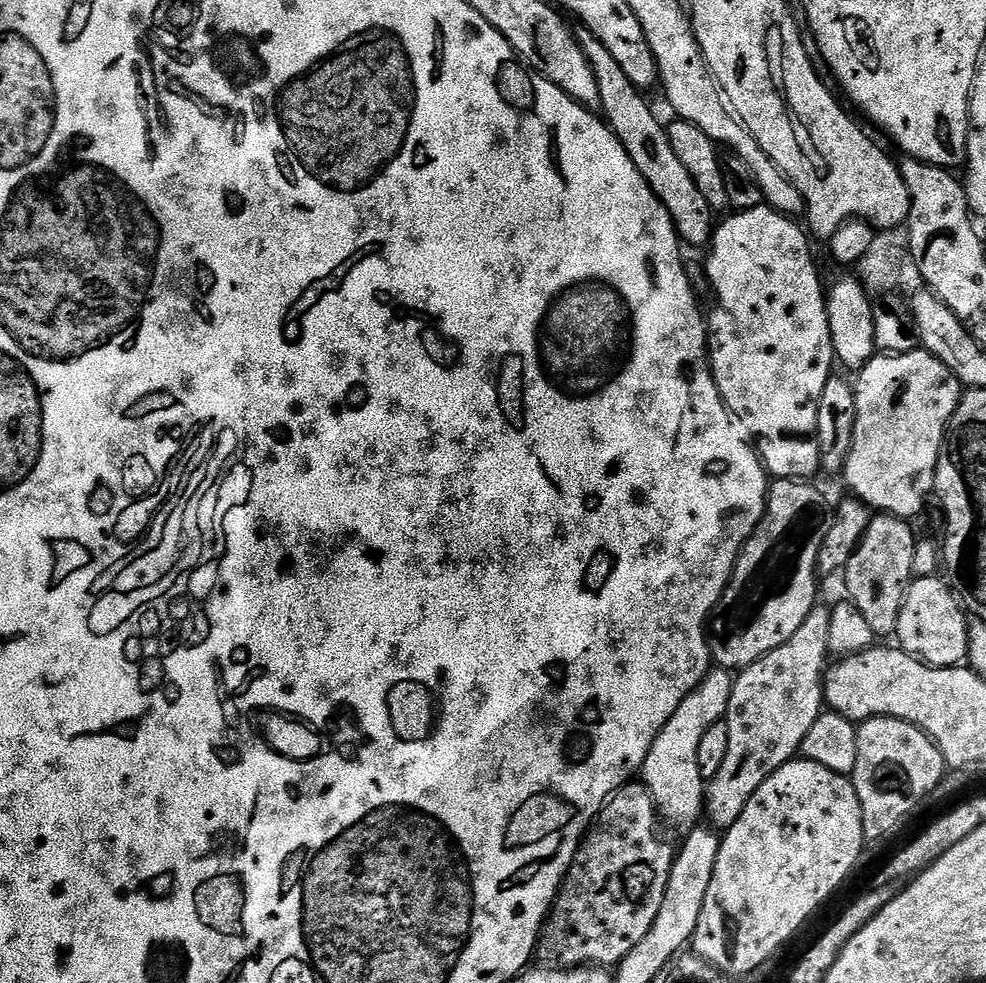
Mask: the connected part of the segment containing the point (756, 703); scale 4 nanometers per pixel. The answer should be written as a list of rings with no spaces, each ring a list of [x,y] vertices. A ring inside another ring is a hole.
[[[817,606],[794,630],[794,638],[778,646],[778,650],[770,650],[735,677],[726,717],[730,730],[726,759],[704,789],[702,816],[713,829],[734,826],[742,818],[746,802],[754,798],[754,790],[799,753],[802,738],[826,708],[824,678],[830,664],[829,642],[830,611]]]

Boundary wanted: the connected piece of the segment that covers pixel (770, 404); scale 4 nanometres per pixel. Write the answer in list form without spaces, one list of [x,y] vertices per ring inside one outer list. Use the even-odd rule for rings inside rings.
[[[761,206],[758,208],[751,208],[745,212],[736,212],[732,214],[732,217],[725,222],[724,225],[717,227],[712,233],[712,242],[710,247],[707,249],[706,255],[708,255],[708,260],[706,259],[706,273],[707,273],[707,283],[710,288],[716,291],[716,304],[717,308],[713,310],[712,316],[707,317],[706,327],[708,330],[708,363],[712,366],[712,377],[714,382],[718,386],[720,391],[720,397],[724,399],[724,405],[728,407],[728,411],[732,413],[733,417],[738,421],[739,427],[743,429],[745,433],[754,441],[754,447],[759,455],[760,463],[764,465],[765,469],[773,477],[782,480],[802,480],[805,482],[811,481],[813,479],[812,475],[817,475],[820,472],[820,459],[818,458],[818,438],[816,437],[816,427],[818,426],[818,402],[822,398],[822,390],[826,390],[826,382],[833,379],[834,372],[832,372],[832,364],[834,368],[834,357],[832,354],[832,339],[830,338],[830,322],[828,321],[828,305],[826,303],[826,288],[825,285],[820,285],[820,276],[816,273],[816,264],[812,261],[812,248],[808,245],[809,237],[806,235],[805,229],[795,224],[795,219],[783,216],[780,212],[776,212],[773,208],[767,206]]]

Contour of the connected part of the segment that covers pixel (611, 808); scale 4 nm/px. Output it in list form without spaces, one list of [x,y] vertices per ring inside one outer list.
[[[629,782],[609,798],[581,840],[580,849],[556,894],[556,902],[540,929],[538,956],[547,967],[615,966],[650,934],[650,926],[654,926],[654,918],[658,918],[658,910],[662,910],[662,898],[666,898],[674,859],[674,848],[660,837],[660,828],[656,804],[643,783]]]

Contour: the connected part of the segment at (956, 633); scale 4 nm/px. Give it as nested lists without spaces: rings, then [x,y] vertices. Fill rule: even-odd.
[[[939,575],[913,579],[908,586],[894,633],[899,647],[931,668],[954,668],[968,660],[969,617],[955,591]]]

